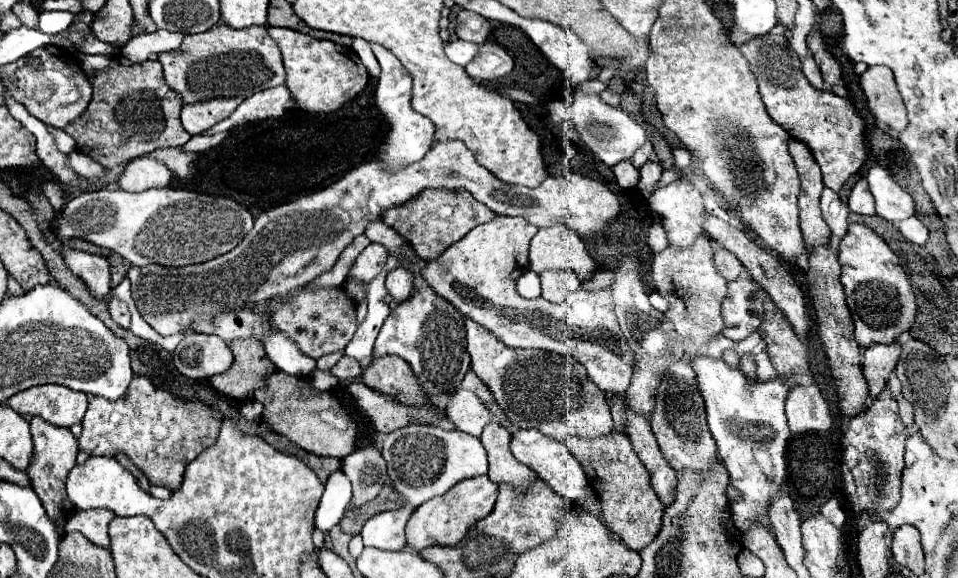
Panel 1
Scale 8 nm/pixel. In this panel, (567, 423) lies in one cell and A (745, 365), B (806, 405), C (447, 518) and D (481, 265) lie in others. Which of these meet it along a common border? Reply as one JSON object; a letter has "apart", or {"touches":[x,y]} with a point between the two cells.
{"A":"apart","B":"apart","C":"apart","D":{"touches":[540,350]}}

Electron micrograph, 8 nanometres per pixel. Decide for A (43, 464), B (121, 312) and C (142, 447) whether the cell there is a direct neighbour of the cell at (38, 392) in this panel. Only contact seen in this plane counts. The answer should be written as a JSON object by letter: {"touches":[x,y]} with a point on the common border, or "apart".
{"A":{"touches":[51,423]},"B":"apart","C":{"touches":[86,409]}}

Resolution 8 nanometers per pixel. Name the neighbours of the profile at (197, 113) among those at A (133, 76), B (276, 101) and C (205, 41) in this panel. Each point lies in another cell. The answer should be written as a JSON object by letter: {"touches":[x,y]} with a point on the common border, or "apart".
{"A":{"touches":[181,122]},"B":{"touches":[223,119]},"C":{"touches":[213,98]}}

